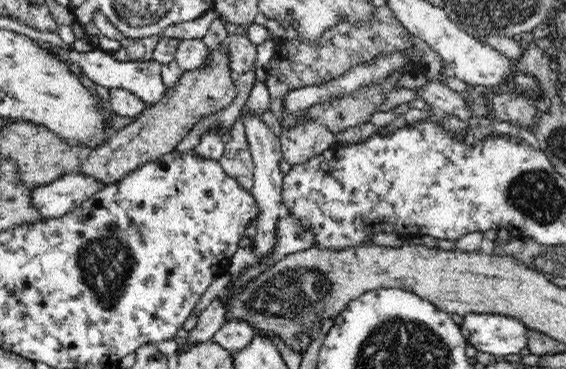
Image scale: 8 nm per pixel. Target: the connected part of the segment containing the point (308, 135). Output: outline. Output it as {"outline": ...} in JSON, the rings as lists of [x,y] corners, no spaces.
{"outline":[[[318,120],[297,123],[282,132],[278,138],[283,157],[291,166],[323,154],[337,143],[336,134]]]}

